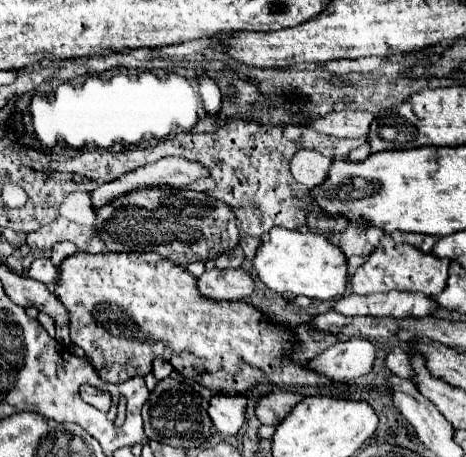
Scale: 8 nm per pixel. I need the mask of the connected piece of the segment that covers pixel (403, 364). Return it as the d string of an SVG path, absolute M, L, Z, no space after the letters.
M395 346L386 356L385 365L395 374L413 382L413 369L409 355L400 347Z

